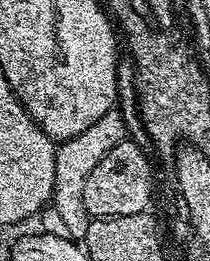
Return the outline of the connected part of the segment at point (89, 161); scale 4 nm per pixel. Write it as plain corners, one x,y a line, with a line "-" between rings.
111,109
102,115
97,122
93,122
88,130
74,138
62,141
55,153
54,162
54,194
51,199
52,207
59,212
62,221
68,227
72,239
83,240
88,234
92,217
85,209
84,188
89,174
98,162
113,148
113,146
126,139
127,131
124,120
118,109

